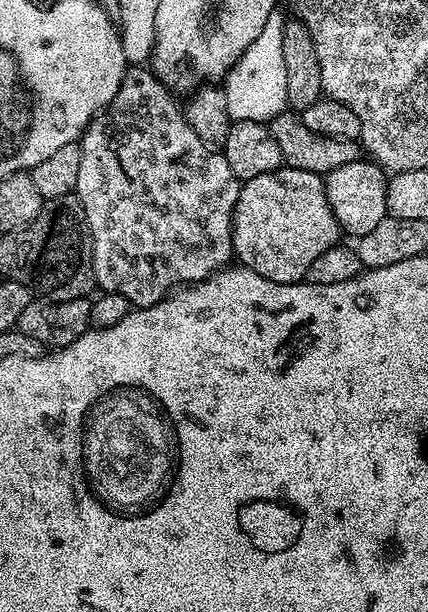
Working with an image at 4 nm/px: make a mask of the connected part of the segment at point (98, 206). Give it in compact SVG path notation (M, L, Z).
M128 68L117 95L91 121L78 142L81 171L77 171L74 196L83 204L95 284L104 293L125 295L135 307L156 305L172 287L203 281L232 260L231 220L241 184L229 171L222 152L205 144L189 127L184 110L175 106L158 80L162 81L150 68Z

